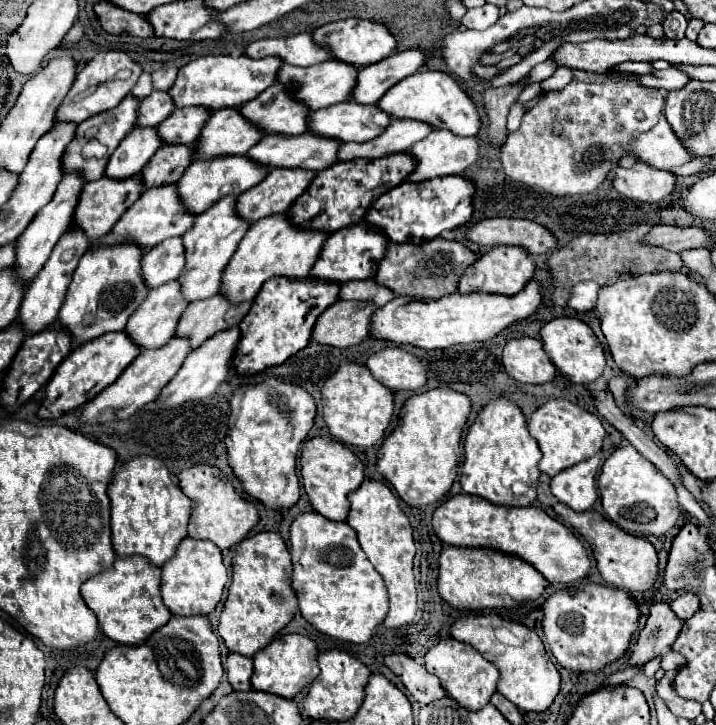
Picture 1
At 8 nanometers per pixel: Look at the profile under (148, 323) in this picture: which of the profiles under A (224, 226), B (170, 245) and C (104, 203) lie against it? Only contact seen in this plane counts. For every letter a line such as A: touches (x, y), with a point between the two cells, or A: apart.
A: touches (181, 290)
B: touches (164, 283)
C: apart

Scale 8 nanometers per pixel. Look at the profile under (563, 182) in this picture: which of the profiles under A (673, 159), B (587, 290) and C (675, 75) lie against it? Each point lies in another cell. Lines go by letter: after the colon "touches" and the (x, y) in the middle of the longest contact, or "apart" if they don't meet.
A: touches (642, 133)
B: apart
C: touches (650, 86)

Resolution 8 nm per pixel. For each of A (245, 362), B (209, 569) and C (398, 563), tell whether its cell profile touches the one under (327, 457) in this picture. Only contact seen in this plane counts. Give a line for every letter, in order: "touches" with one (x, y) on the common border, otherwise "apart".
A: apart
B: apart
C: touches (349, 500)

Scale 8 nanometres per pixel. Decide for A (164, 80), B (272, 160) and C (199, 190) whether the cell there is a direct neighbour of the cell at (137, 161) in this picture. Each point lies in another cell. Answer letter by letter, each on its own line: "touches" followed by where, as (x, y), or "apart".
A: apart
B: apart
C: apart

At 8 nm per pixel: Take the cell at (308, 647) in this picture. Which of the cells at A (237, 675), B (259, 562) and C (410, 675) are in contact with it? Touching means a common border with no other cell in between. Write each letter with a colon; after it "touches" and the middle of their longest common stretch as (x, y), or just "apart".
A: touches (252, 673)
B: touches (264, 647)
C: apart

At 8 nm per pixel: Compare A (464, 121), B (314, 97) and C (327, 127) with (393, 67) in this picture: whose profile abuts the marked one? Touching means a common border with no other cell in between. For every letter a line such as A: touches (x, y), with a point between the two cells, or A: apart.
A: touches (396, 83)
B: touches (356, 82)
C: touches (362, 103)

